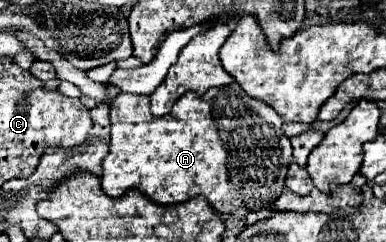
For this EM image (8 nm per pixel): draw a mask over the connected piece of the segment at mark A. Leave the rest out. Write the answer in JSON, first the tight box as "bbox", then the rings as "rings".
{"bbox":[16,34,292,214],"rings":[[[32,34],[16,36],[38,60],[52,62],[58,72],[60,80],[76,84],[82,94],[94,98],[96,102],[110,104],[110,122],[112,122],[112,140],[110,152],[102,160],[102,190],[112,196],[120,198],[126,194],[128,188],[142,190],[152,202],[162,206],[182,204],[194,196],[204,196],[210,206],[214,206],[220,214],[236,214],[236,212],[256,212],[264,206],[278,200],[284,190],[284,180],[288,172],[288,164],[292,160],[292,146],[290,140],[282,132],[282,118],[264,102],[246,96],[236,82],[224,88],[212,88],[204,96],[194,96],[188,92],[176,100],[170,114],[158,118],[150,112],[148,96],[134,96],[134,94],[118,94],[114,98],[108,96],[104,84],[90,80],[82,70],[68,64],[68,60],[60,58],[56,52],[44,46],[44,42]]]}

